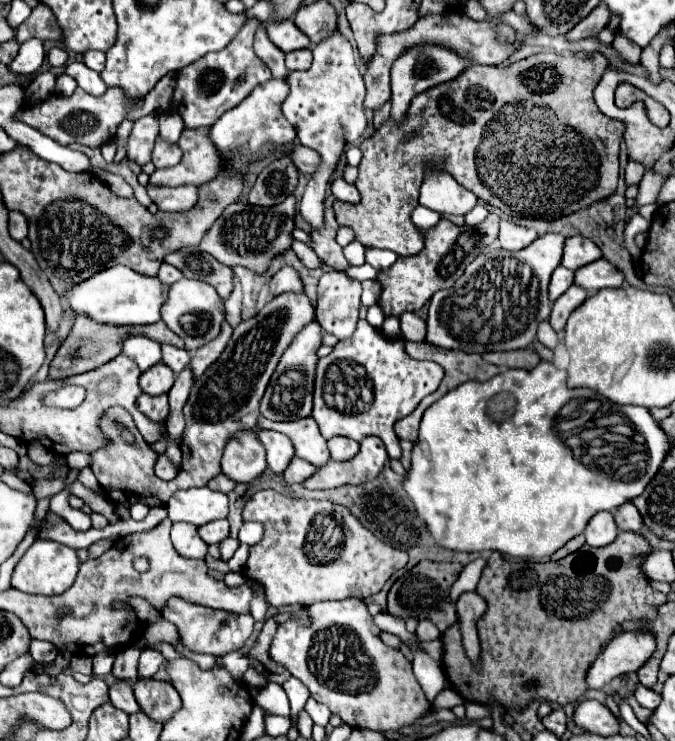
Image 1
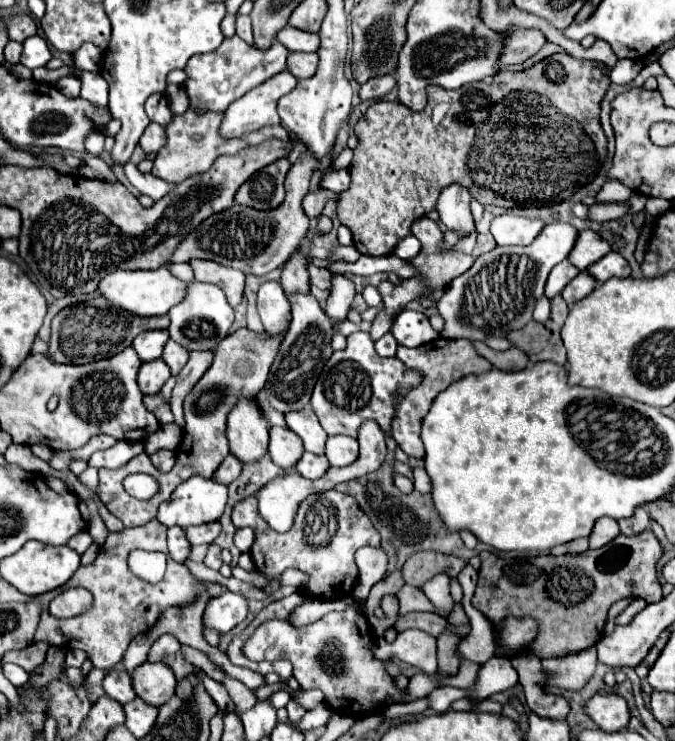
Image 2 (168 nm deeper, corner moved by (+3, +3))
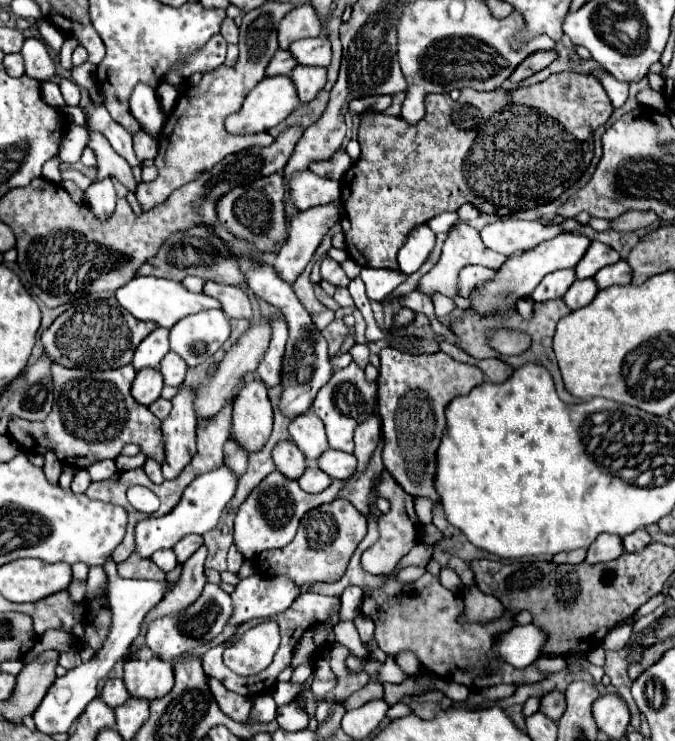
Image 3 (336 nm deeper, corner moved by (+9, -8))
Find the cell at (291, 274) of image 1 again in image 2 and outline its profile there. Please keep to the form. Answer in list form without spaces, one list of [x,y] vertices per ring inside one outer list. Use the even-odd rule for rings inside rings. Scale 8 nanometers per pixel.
[[[267,281],[259,287],[257,309],[267,335],[283,335],[289,329],[291,307],[277,281]]]

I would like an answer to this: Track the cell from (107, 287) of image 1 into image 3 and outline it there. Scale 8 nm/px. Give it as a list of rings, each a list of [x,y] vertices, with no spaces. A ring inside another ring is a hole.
[[[135,276],[131,282],[127,282],[125,286],[121,286],[115,292],[115,298],[137,320],[151,320],[151,322],[155,322],[163,328],[171,328],[183,316],[189,316],[189,314],[195,314],[195,312],[201,312],[201,310],[209,310],[209,308],[221,308],[221,304],[217,300],[213,300],[205,294],[187,292],[181,282],[155,278],[155,276]]]

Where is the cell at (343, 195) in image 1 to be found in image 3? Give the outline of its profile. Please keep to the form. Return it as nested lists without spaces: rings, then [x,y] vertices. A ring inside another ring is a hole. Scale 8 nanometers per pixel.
[[[297,172],[289,182],[289,190],[299,210],[307,210],[311,206],[327,204],[327,200],[341,198],[339,182],[315,176],[313,172]]]

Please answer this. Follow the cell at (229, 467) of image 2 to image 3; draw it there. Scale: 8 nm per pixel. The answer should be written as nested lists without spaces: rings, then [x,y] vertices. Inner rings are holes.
[[[229,440],[225,444],[225,466],[231,468],[235,478],[243,476],[243,472],[247,468],[247,452],[243,452],[233,440]]]

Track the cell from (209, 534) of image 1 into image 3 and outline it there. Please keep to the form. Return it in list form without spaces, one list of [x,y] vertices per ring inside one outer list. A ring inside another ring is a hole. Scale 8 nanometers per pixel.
[[[189,534],[189,536],[181,538],[181,540],[173,546],[173,550],[175,550],[175,554],[177,554],[177,560],[179,560],[179,562],[185,562],[185,560],[187,560],[189,556],[193,556],[201,546],[203,546],[203,536],[199,536],[199,534]]]

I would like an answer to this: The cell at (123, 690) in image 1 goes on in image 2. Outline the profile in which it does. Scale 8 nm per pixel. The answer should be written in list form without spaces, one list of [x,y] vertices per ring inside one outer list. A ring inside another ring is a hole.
[[[111,669],[103,679],[103,689],[111,699],[119,701],[121,705],[135,699],[135,691],[131,687],[131,677],[125,669]]]

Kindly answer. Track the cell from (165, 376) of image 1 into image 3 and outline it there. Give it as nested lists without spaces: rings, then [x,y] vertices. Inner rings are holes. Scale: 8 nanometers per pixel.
[[[143,368],[137,372],[135,380],[133,380],[133,388],[131,388],[131,396],[143,404],[149,406],[151,402],[155,402],[161,394],[163,388],[163,378],[161,372],[155,368]]]

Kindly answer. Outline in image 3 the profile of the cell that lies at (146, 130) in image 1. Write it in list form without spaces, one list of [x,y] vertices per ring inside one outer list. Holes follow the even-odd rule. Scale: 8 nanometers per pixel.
[[[147,84],[135,86],[135,92],[131,94],[131,112],[137,118],[137,122],[143,126],[143,130],[153,136],[157,136],[161,132],[165,118],[167,118],[161,112],[155,88],[151,88]]]

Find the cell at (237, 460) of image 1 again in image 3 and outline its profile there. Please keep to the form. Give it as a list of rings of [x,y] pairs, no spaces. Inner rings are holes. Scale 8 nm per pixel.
[[[249,380],[233,400],[231,440],[245,452],[259,452],[273,428],[273,408],[263,384]]]

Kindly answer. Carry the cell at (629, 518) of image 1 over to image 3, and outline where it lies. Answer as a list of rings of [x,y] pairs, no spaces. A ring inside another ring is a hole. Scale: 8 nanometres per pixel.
[[[635,530],[627,536],[623,536],[623,546],[627,552],[637,552],[643,550],[647,544],[651,542],[651,536],[647,534],[647,530]]]

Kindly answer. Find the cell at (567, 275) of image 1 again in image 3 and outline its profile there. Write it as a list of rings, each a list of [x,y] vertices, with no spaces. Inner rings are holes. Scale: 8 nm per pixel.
[[[555,270],[555,272],[547,274],[541,280],[541,284],[535,288],[531,298],[535,302],[545,302],[545,300],[561,298],[569,290],[569,286],[573,282],[575,282],[575,272],[573,270]]]

